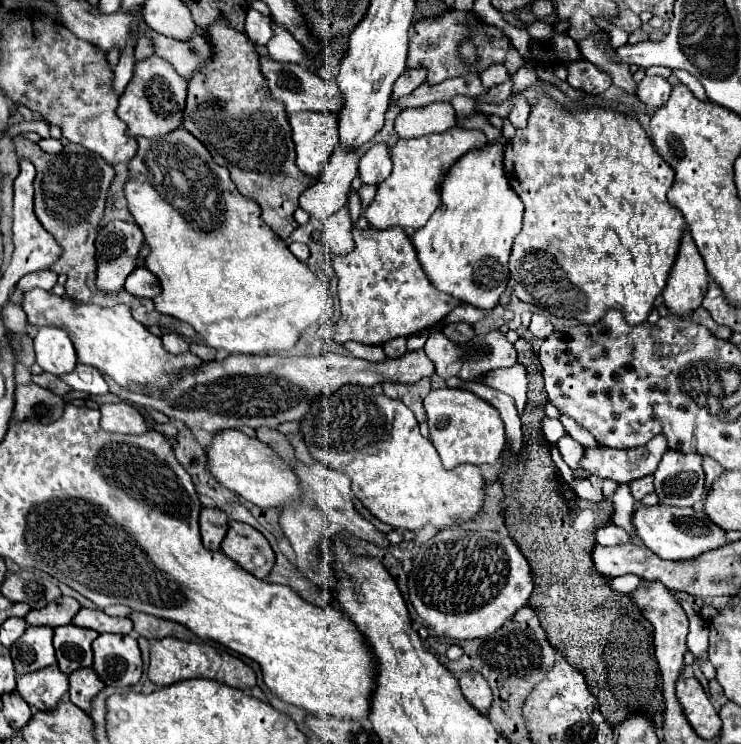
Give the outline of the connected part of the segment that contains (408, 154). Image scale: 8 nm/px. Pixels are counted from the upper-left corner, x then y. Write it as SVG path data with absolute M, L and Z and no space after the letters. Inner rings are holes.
M453 128L443 134L427 134L421 138L405 140L401 138L393 148L393 170L385 182L377 186L375 200L363 210L363 216L379 230L393 226L401 228L421 228L431 218L441 202L441 182L449 168L469 150L485 146L485 134L481 130Z

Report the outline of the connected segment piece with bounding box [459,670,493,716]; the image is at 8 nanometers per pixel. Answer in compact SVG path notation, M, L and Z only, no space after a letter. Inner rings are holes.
M469 670L467 676L463 676L459 680L459 684L461 684L461 692L467 698L467 702L473 708L477 708L481 714L487 716L491 702L493 702L493 696L491 696L491 688L487 686L485 678L481 674L475 674L473 670Z

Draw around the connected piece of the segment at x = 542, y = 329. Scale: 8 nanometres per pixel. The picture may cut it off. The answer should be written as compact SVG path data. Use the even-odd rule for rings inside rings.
M533 314L533 320L531 320L531 324L529 324L529 332L531 332L533 336L537 336L537 338L547 338L547 336L553 332L553 324L551 324L545 316Z

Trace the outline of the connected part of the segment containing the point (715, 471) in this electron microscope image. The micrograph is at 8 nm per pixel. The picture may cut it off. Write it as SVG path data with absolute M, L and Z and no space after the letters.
M705 458L703 468L705 468L705 474L707 474L705 492L709 492L709 490L711 490L711 486L713 486L713 482L715 482L715 480L725 472L725 470L723 470L723 466L719 466L719 462L715 462L713 458Z

